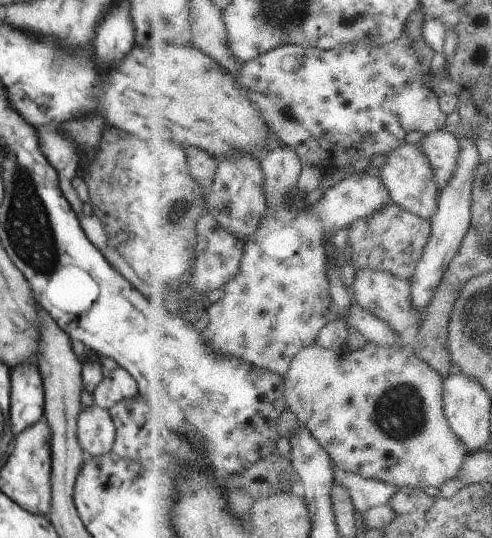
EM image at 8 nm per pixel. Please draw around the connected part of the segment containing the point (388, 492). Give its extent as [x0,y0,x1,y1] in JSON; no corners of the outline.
[336,466,401,514]

